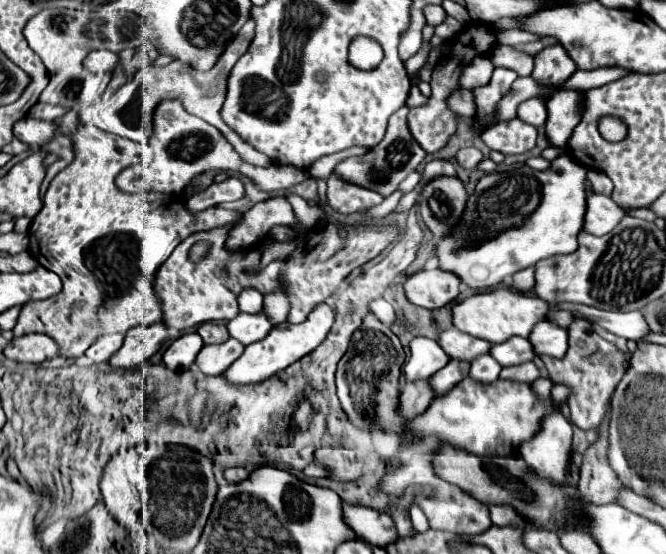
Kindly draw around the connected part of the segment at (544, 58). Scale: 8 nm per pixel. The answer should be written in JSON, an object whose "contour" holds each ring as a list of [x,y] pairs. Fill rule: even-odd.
{"contour":[[[562,45],[546,47],[534,57],[534,81],[548,93],[560,87],[576,71],[574,61],[566,55]]]}

